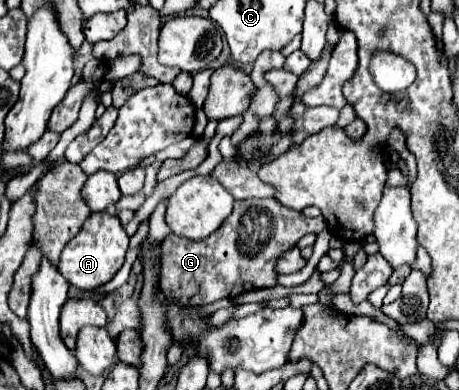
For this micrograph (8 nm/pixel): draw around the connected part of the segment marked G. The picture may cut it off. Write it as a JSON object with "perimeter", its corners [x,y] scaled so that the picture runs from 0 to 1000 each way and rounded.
{"perimeter":[[[601,510],[510,515],[510,541],[458,608],[414,618],[370,597],[353,618],[353,756],[397,777],[401,787],[440,787],[549,741],[597,736],[601,664],[619,644],[645,633],[667,597],[697,597],[706,582],[710,567],[702,556],[675,562],[658,541],[614,531]]]}

